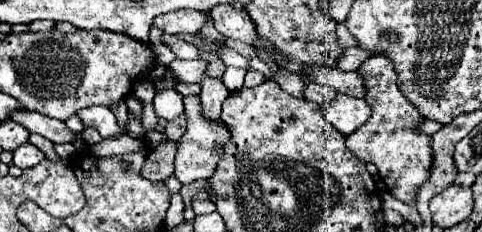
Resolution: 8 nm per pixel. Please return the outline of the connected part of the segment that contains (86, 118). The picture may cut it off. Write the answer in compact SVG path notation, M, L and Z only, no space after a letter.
M90 107L90 109L80 109L78 117L86 127L98 129L102 137L118 137L124 131L118 127L118 121L114 113L108 107Z

